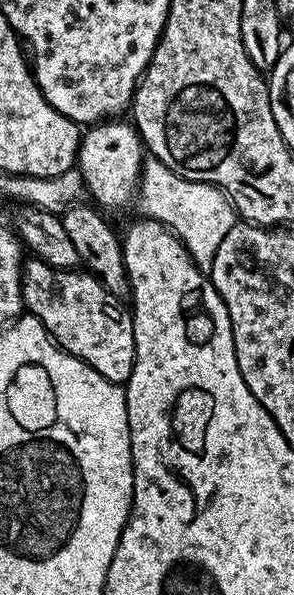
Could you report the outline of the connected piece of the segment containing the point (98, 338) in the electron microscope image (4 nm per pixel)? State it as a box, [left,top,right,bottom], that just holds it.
[21,258,135,386]

